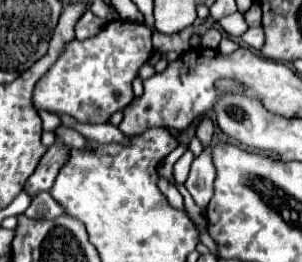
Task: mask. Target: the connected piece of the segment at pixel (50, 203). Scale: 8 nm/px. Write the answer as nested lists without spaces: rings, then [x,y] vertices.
[[[43,192],[43,194],[37,194],[31,202],[31,206],[27,208],[27,216],[29,218],[55,218],[59,214],[63,214],[65,210],[59,206],[59,202],[55,202],[51,198],[49,192]]]

